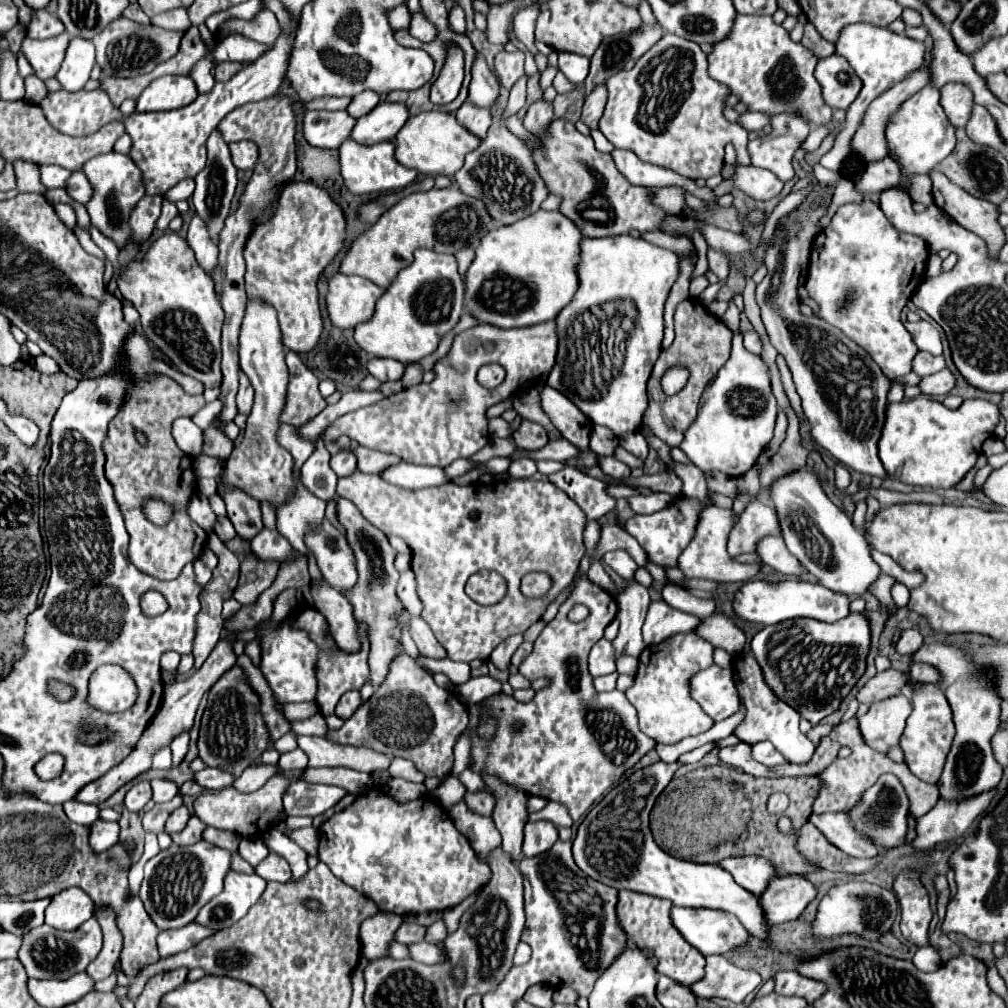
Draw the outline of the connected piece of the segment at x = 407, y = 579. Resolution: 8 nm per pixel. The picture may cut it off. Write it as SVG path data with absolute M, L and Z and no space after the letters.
M412 570L400 572L400 584L398 584L398 596L408 610L408 614L420 614L422 612L422 602L416 594L416 578Z

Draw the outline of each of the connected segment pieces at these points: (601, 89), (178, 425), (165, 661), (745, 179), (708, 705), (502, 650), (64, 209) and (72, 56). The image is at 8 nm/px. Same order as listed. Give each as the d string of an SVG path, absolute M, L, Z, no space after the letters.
M596 86L594 92L590 96L586 96L584 102L584 110L582 110L582 122L594 130L598 128L600 118L604 116L604 108L606 108L606 86Z
M176 418L172 424L172 436L178 448L186 454L196 454L202 446L202 430L190 418Z
M166 652L164 656L162 656L162 662L160 662L160 668L164 670L164 672L176 672L178 670L178 662L180 662L180 654L176 654L176 652Z
M736 166L734 176L724 180L718 188L714 188L714 194L722 196L730 192L732 186L740 188L754 200L770 200L782 192L784 184L770 170L756 166Z
M710 666L692 678L692 698L714 720L722 722L738 712L740 698L732 682L732 670Z
M516 634L516 636L506 638L506 640L490 654L490 660L494 662L494 666L500 668L500 670L506 670L508 664L510 664L512 654L518 650L518 646L520 646L522 642L524 642L524 636L522 636L522 634Z
M58 204L58 206L56 206L56 214L58 214L58 218L60 218L70 230L76 228L76 212L74 212L74 208L72 208L70 204Z
M72 38L66 50L66 58L56 74L60 86L68 92L82 90L90 80L90 72L94 66L94 44L84 38Z

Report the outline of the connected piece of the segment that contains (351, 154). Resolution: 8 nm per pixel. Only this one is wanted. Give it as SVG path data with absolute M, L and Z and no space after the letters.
M346 140L340 146L340 174L344 178L344 186L356 196L380 194L380 192L396 192L406 188L418 176L416 170L404 168L394 160L394 144L380 142L374 146L360 146L354 140Z

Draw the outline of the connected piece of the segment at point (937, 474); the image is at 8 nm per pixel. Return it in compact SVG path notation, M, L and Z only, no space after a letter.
M914 398L902 400L886 406L886 422L882 428L882 436L878 442L880 460L890 478L906 482L910 486L928 486L928 488L952 488L974 464L980 454L982 438L990 438L1000 420L998 408L986 400L964 400L958 410L950 410L944 404L930 398Z

